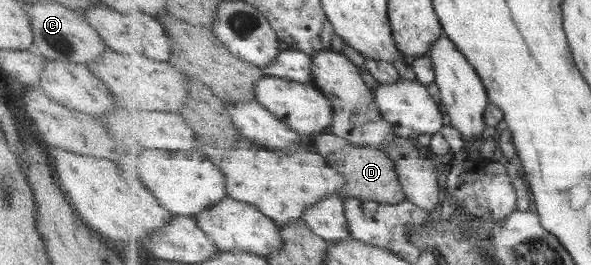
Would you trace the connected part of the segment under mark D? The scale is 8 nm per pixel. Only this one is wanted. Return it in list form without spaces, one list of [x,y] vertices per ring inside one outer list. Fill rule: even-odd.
[[[318,134],[315,136],[315,147],[319,155],[326,159],[327,165],[338,170],[347,178],[339,195],[344,199],[357,197],[381,204],[396,205],[407,199],[399,174],[396,173],[396,163],[388,158],[384,149],[378,147],[356,147],[347,139],[334,134]]]

